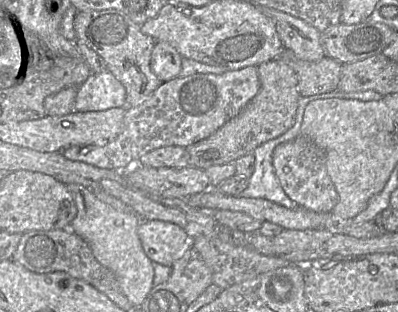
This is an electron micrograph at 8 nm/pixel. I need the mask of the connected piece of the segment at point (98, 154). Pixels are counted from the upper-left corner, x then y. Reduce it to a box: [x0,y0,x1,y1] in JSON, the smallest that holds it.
[62,66,258,171]

